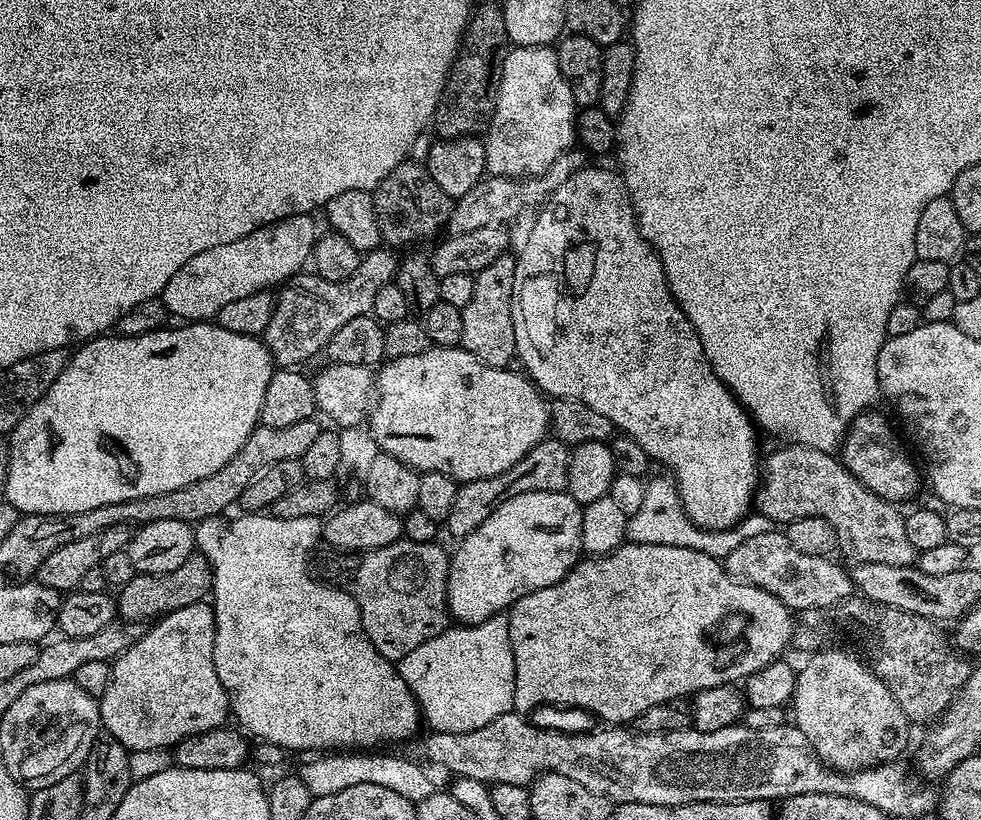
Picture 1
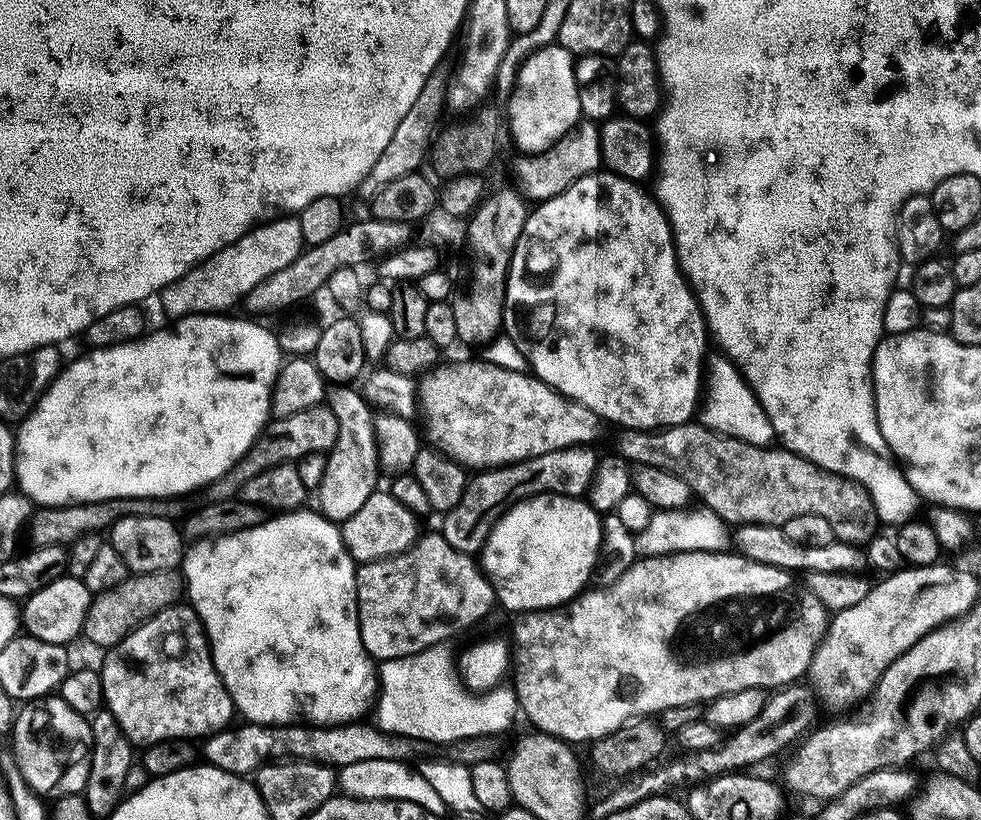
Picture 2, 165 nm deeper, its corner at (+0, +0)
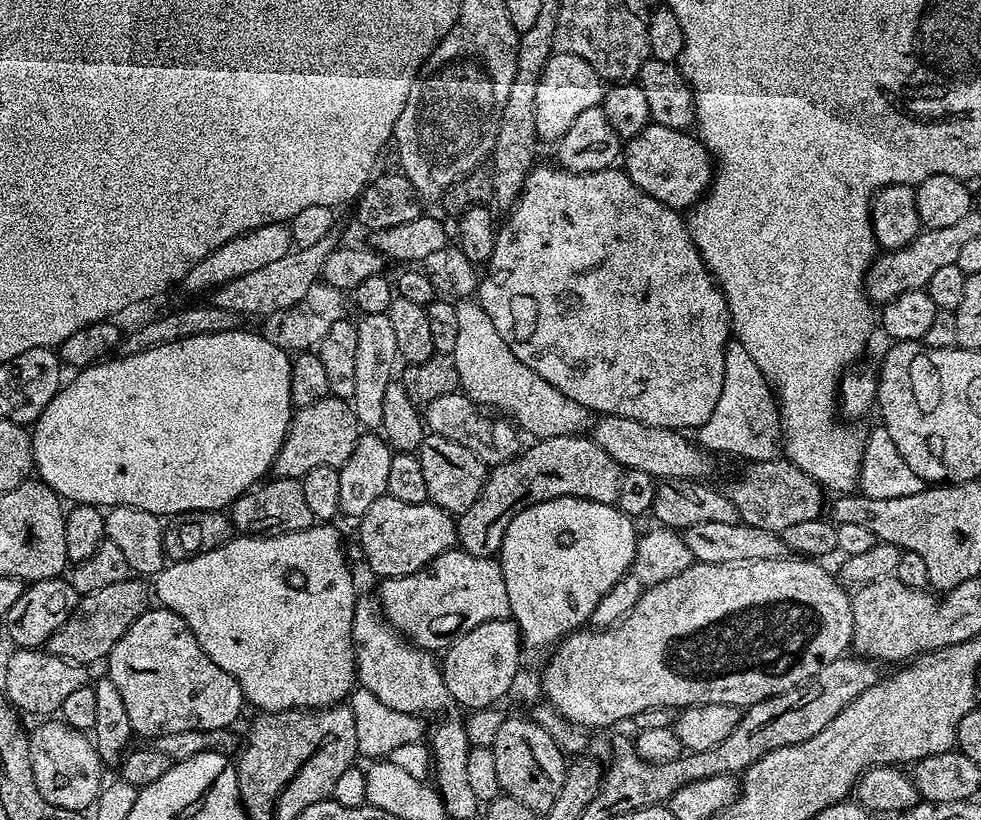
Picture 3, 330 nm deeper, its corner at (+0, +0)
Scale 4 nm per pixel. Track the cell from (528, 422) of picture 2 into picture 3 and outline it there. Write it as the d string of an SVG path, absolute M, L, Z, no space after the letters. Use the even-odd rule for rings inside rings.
M601 415L600 420L596 424L596 433L594 439L598 446L602 446L606 450L606 454L610 454L610 458L614 458L614 462L620 464L621 469L627 470L646 470L646 474L659 478L661 481L677 481L677 482L700 482L712 472L713 457L709 455L700 444L688 441L683 431L675 428L663 428L662 426L650 426L638 422L634 418L622 418L621 416Z

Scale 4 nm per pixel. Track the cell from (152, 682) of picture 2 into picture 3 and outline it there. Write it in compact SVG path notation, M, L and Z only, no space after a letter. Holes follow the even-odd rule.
M163 606L149 607L118 638L118 642L110 649L106 657L106 675L118 686L118 694L122 694L122 702L126 705L126 714L130 718L130 726L137 737L155 738L174 734L178 730L218 730L231 729L232 723L246 708L246 701L238 682L218 662L214 662L198 646L198 638L186 626L186 622L177 612L171 612Z

